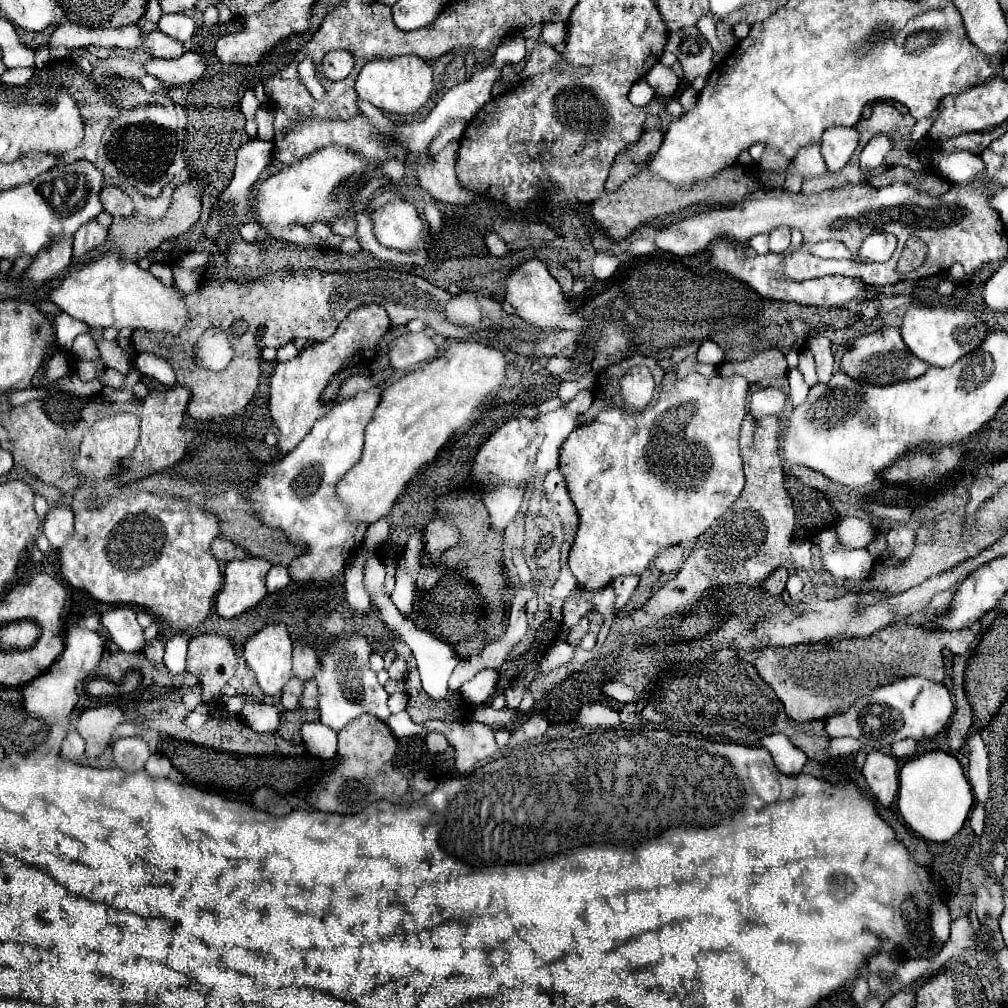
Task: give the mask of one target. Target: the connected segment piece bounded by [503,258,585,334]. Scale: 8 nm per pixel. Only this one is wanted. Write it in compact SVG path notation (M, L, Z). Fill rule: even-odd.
M531 258L527 262L523 262L521 266L517 266L503 284L503 292L505 292L505 300L517 308L517 314L541 328L561 328L561 330L581 330L581 334L585 334L585 324L581 320L581 316L567 304L557 280L549 274L547 264L539 258Z

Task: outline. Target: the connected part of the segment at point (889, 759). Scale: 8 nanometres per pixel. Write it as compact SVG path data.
M871 750L867 754L863 776L867 780L867 786L875 800L881 806L889 806L897 794L899 788L899 772L897 772L897 760L889 754L883 754L879 750Z

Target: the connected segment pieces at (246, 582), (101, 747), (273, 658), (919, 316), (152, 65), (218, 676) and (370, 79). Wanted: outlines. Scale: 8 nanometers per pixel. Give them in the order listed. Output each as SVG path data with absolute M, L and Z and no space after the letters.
M263 558L233 560L225 568L225 584L215 598L217 614L223 618L239 616L253 608L267 594L265 576L271 562Z
M101 706L85 710L77 720L77 732L83 736L87 744L85 756L87 758L101 756L113 736L113 730L109 726L119 726L121 722L125 722L125 714L117 706Z
M267 624L243 646L243 658L255 672L261 690L269 696L281 694L291 672L291 638L285 624Z
M913 306L905 312L901 324L901 338L907 348L931 366L953 366L961 356L973 352L987 336L987 326L971 312L959 308L921 308Z
M185 52L173 60L147 60L145 70L163 84L181 86L201 78L207 72L207 66L199 52Z
M217 634L191 638L185 672L197 676L211 698L221 696L221 688L233 676L235 664L237 656L229 638Z
M397 56L391 60L373 60L363 66L357 76L357 96L383 112L391 114L415 114L427 100L433 88L433 74L429 64L417 56Z

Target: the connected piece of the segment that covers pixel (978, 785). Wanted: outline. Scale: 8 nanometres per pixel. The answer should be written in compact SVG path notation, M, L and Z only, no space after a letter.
M971 732L965 744L969 746L969 770L967 770L969 782L971 782L975 800L979 804L985 804L987 792L989 792L989 772L987 772L989 756L979 732Z

